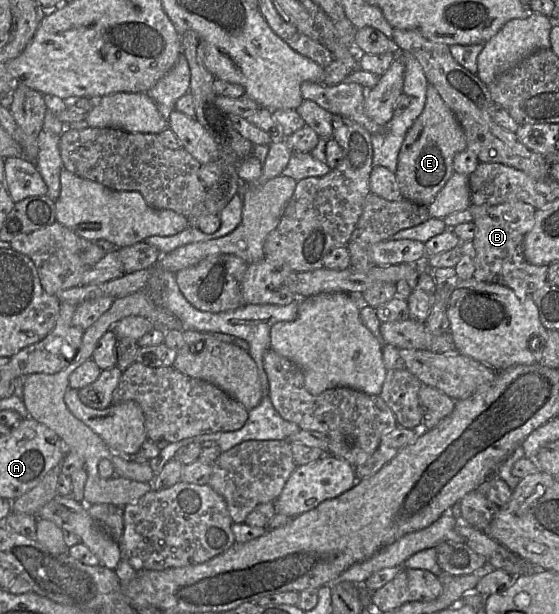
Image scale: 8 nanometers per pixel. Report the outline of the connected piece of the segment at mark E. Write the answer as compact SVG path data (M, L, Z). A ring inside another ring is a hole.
M428 84L424 109L406 133L394 172L403 198L420 205L428 206L432 203L437 193L455 173L455 155L465 149L466 136L462 126L437 90Z

